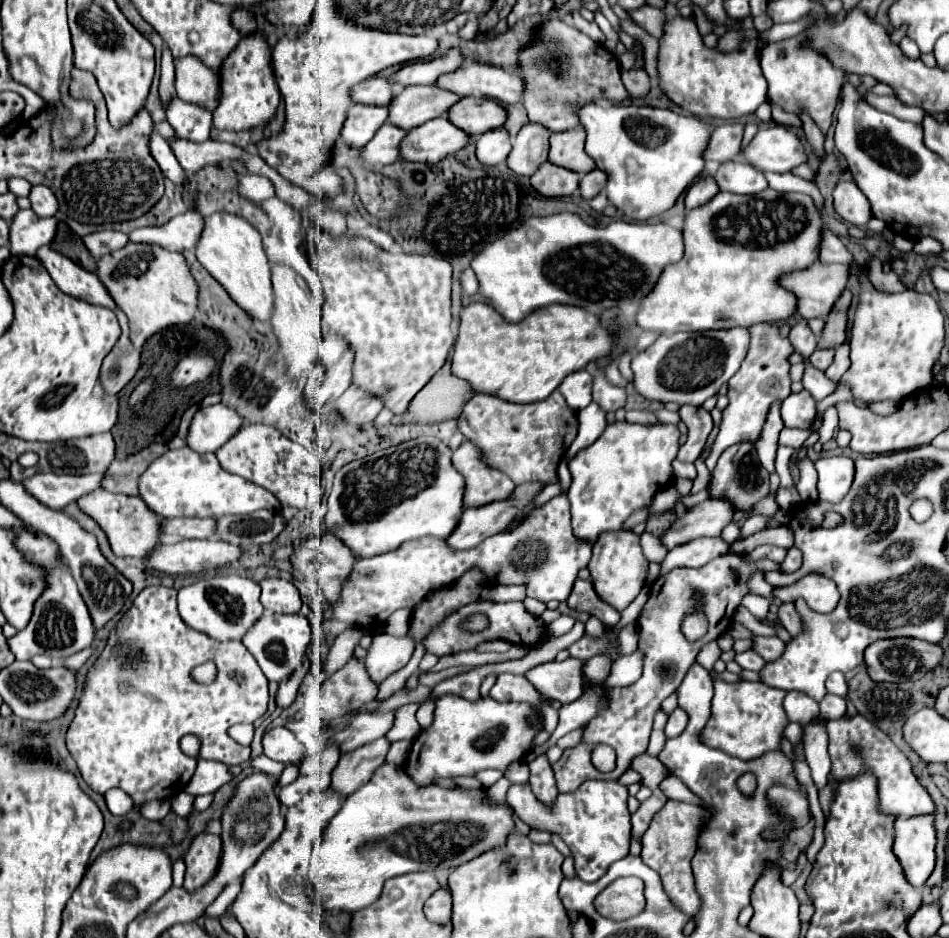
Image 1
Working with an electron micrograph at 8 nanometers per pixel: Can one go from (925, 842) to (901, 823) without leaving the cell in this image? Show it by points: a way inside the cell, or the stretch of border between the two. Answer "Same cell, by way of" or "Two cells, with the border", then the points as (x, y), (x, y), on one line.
Same cell, by way of (919, 826)

